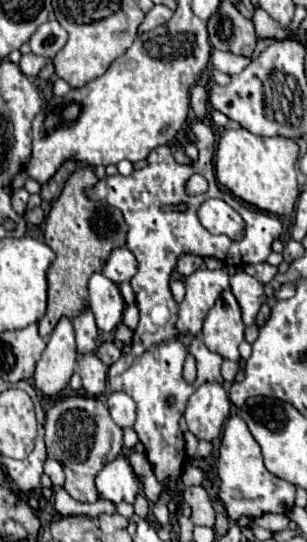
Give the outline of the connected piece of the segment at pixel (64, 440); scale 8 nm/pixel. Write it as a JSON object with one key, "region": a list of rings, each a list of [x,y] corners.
{"region":[[[64,397],[56,401],[46,411],[46,441],[48,441],[48,457],[62,463],[66,473],[64,489],[70,493],[72,499],[94,503],[98,501],[98,491],[94,485],[94,477],[98,469],[104,467],[106,453],[110,451],[112,439],[112,417],[108,407],[98,397]]]}

